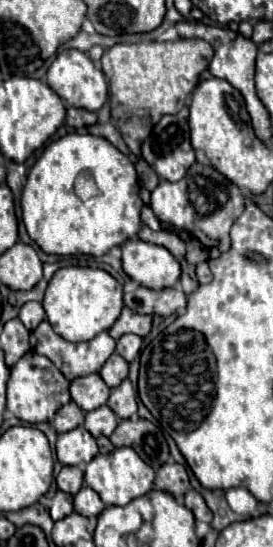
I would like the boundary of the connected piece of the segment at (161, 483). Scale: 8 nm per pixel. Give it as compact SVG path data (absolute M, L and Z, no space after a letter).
M166 462L166 466L162 466L156 472L154 488L170 492L182 504L184 494L190 490L190 480L188 480L186 468L182 464L178 464L178 462Z

